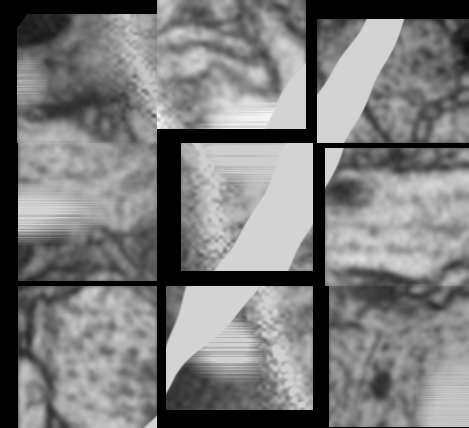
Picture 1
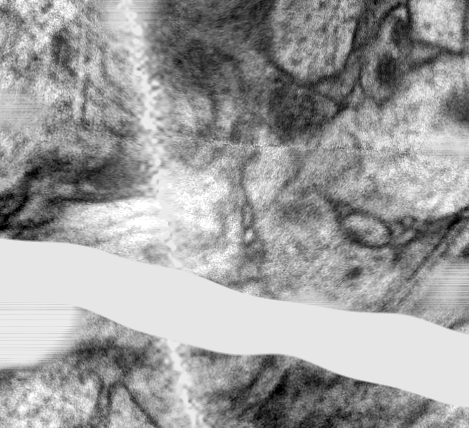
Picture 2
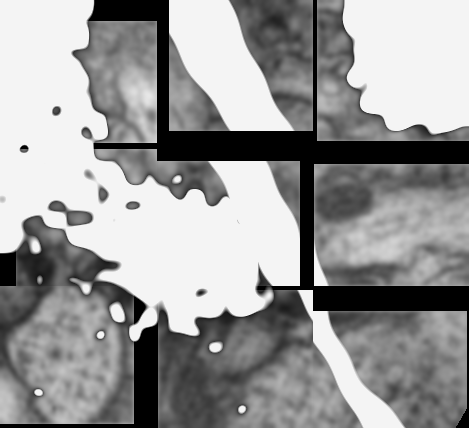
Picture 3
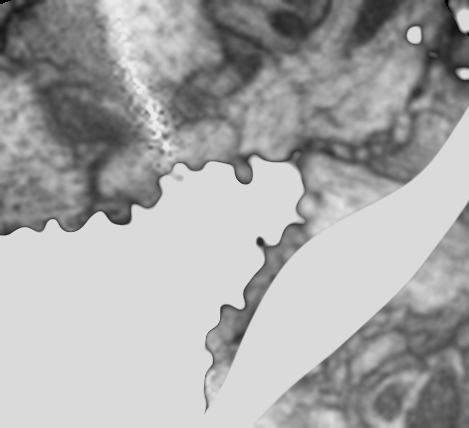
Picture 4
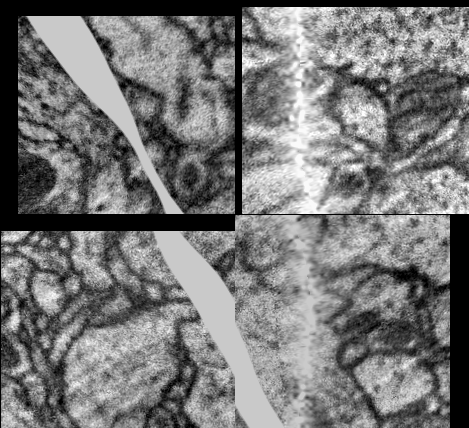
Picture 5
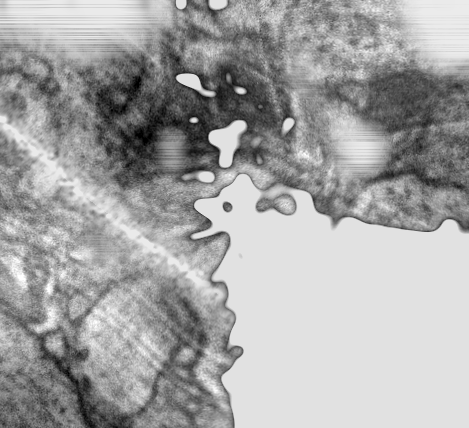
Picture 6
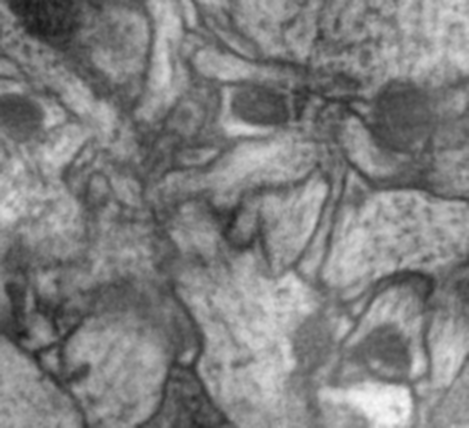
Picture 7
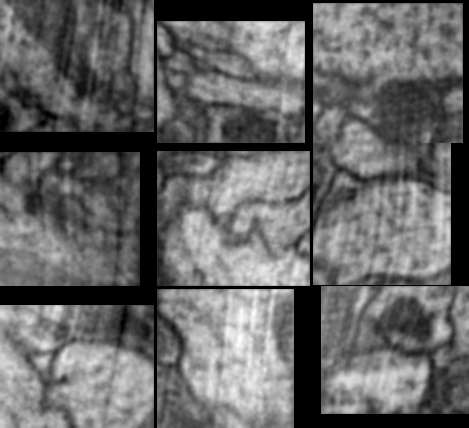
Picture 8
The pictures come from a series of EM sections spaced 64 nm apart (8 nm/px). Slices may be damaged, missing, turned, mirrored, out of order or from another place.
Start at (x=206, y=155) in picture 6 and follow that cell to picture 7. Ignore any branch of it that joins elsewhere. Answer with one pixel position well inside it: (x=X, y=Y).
(x=191, y=158)

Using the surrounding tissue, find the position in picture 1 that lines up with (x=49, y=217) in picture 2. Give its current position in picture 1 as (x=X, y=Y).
(x=439, y=271)

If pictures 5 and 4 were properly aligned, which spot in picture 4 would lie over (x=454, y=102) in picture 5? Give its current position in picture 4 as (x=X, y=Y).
(x=55, y=88)

